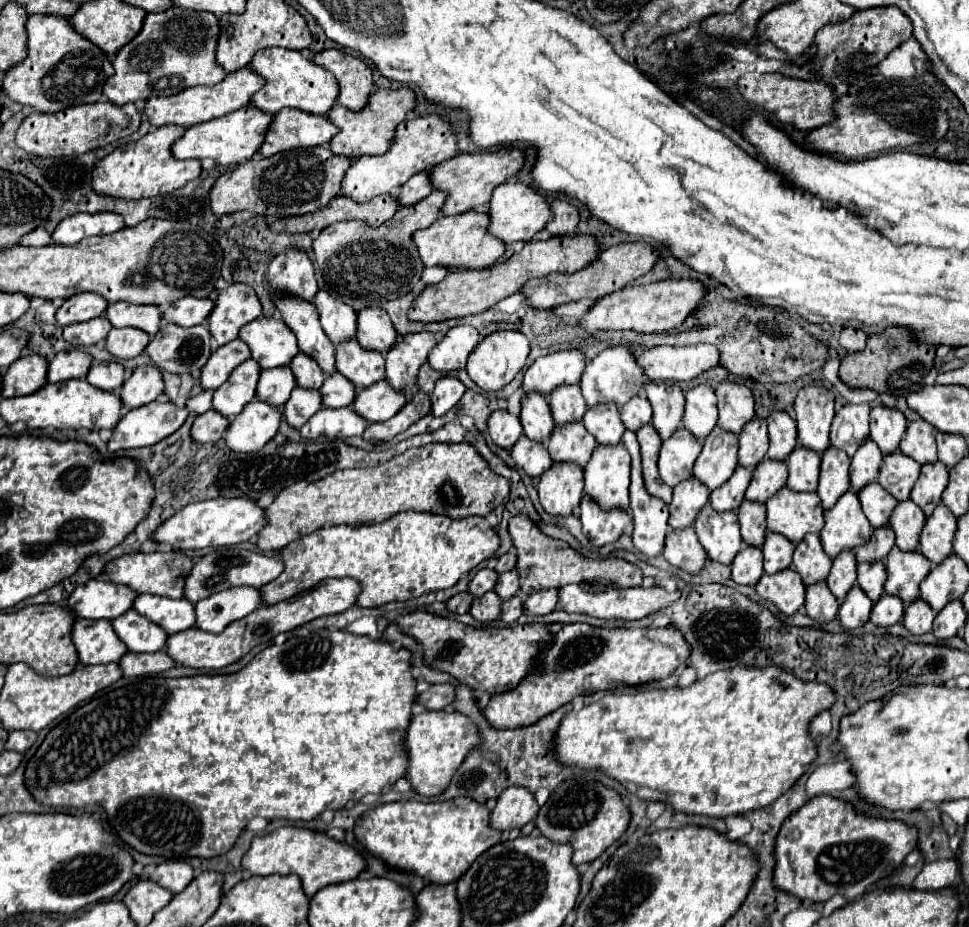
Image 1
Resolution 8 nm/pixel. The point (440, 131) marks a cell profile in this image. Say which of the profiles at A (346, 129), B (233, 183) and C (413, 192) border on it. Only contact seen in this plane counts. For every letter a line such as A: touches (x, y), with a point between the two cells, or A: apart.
A: touches (390, 144)
B: touches (343, 176)
C: touches (410, 178)

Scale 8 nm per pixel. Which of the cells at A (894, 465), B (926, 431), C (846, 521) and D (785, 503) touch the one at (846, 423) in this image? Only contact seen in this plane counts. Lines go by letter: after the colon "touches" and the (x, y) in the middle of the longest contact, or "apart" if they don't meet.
A: apart
B: apart
C: apart
D: apart

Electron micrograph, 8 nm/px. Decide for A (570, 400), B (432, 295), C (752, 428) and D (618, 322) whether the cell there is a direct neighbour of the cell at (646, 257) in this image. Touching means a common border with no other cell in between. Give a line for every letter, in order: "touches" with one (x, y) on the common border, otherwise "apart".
A: apart
B: touches (562, 271)
C: apart
D: touches (612, 292)

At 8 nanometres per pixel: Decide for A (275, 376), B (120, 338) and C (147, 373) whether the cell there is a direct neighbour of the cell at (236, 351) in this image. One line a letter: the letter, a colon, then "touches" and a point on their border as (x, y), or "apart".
A: apart
B: apart
C: apart

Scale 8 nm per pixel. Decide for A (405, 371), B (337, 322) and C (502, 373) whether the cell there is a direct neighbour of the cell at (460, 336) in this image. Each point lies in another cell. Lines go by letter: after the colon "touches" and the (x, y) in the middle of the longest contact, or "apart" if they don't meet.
A: touches (431, 349)
B: apart
C: touches (472, 352)

